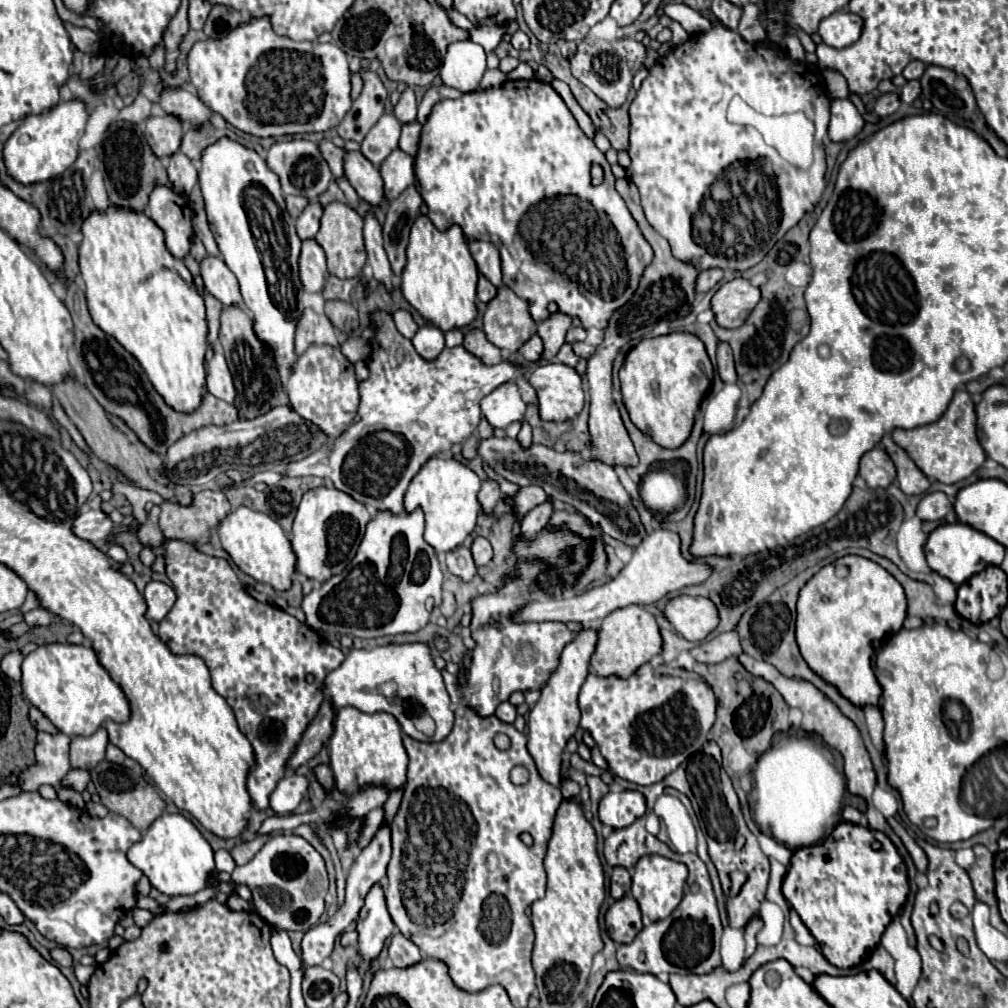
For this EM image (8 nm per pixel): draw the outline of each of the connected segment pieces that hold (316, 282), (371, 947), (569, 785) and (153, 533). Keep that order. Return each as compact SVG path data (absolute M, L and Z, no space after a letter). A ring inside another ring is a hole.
M304 239L302 241L302 251L300 251L300 281L306 291L310 293L320 293L326 281L326 257L324 249L316 243L316 239Z
M374 883L366 895L364 907L358 917L358 945L362 951L362 961L358 963L360 971L366 971L370 961L378 957L384 947L384 941L394 933L392 917L386 909L384 889L380 883Z
M562 778L560 789L563 799L571 799L572 797L578 797L580 794L579 784L571 778Z
M154 505L152 511L148 513L148 521L144 523L144 527L142 527L142 529L140 529L140 527L136 529L136 537L138 537L138 541L144 545L142 561L144 561L146 565L152 563L152 561L146 561L148 555L152 553L150 547L158 547L158 545L164 543L164 535L162 535L162 531L158 529L158 517L160 517L160 507ZM144 557L146 557L146 559L144 559Z

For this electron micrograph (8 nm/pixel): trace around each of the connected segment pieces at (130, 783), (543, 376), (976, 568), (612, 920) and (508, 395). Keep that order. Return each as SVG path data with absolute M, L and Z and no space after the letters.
M102 761L92 771L92 783L96 785L96 791L98 791L100 799L102 799L102 803L110 811L120 813L122 817L126 817L140 831L146 831L154 823L154 819L158 819L164 813L164 809L166 809L166 803L158 795L156 787L150 781L150 777L148 775L138 775L132 769L126 769L122 765L116 765L116 763L110 763L110 761Z
M546 363L528 375L528 383L536 389L540 401L540 417L544 421L574 419L584 407L582 377L564 363Z
M946 523L946 525L936 527L928 535L924 553L926 553L926 561L928 561L932 571L936 571L938 575L950 579L956 585L962 585L972 575L984 571L984 567L1000 565L1002 559L1004 559L1006 549L998 541L994 541L992 537L972 529L966 523Z
M624 895L624 899L612 903L604 915L604 921L608 935L616 943L630 943L643 928L642 915L632 895Z
M504 383L482 399L482 415L492 427L506 429L510 423L524 417L526 403L520 397L516 383Z

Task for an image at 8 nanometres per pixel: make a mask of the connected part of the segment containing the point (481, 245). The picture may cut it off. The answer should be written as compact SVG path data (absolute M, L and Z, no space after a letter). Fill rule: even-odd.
M472 241L470 243L472 257L484 277L490 279L492 285L502 287L502 271L500 271L500 253L492 243L486 241Z

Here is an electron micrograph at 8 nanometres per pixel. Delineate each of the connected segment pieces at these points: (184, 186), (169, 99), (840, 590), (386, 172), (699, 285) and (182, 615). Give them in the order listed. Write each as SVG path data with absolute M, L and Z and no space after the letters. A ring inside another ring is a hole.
M176 151L170 155L170 163L168 163L168 179L174 187L176 193L182 193L182 195L190 195L192 187L198 183L198 171L194 169L192 161Z
M164 87L156 105L166 113L180 117L182 121L188 119L194 127L210 119L210 113L206 105L200 101L200 97L194 93L188 93L182 87Z
M846 555L822 567L802 587L798 595L796 641L810 669L836 685L848 701L860 707L878 705L882 689L870 669L872 643L902 629L904 617L906 595L902 585L878 563L860 555Z
M396 149L380 163L380 173L384 179L384 199L392 201L414 183L414 159Z
M722 269L700 271L698 277L696 277L696 293L706 293L706 291L712 289L722 277L724 277L724 271L722 271Z
M168 539L164 547L166 575L176 591L176 603L168 615L160 621L158 637L174 653L192 653L204 659L212 675L212 687L228 701L238 719L240 731L248 737L256 753L256 765L248 775L248 793L256 809L268 807L268 797L276 783L288 773L288 759L296 749L308 723L314 719L320 703L324 701L324 679L344 661L344 653L318 637L314 629L300 623L296 617L270 603L256 601L238 579L236 571L226 559L218 559L198 551L192 543L180 539ZM312 673L314 683L306 683L306 675Z

